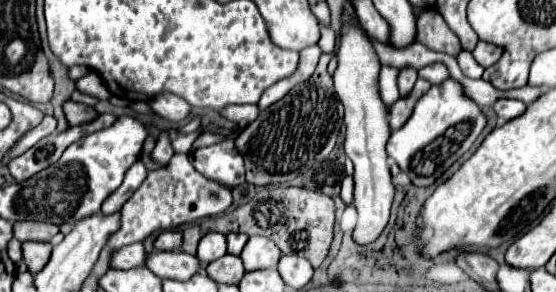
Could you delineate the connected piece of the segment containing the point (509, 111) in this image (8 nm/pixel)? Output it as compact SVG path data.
M498 100L494 104L494 112L502 120L512 120L516 116L522 116L522 112L526 112L526 104L520 100Z

